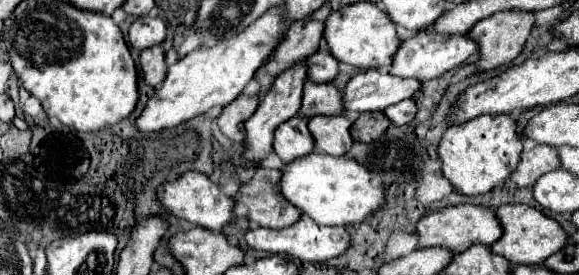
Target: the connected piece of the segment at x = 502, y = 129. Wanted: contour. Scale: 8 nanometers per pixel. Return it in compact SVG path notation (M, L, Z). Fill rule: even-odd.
M478 116L464 126L452 126L438 144L442 176L458 194L478 196L502 184L518 164L522 140L516 134L516 122L510 116Z

